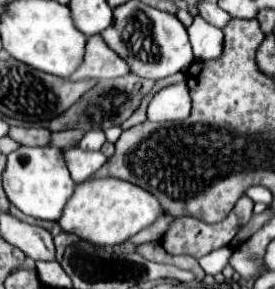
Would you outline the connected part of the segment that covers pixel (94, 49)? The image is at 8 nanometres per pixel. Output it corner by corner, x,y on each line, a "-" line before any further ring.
93,35
87,39
85,57
79,69
69,77
71,81
81,79
115,79
127,75
129,69
123,63
123,59
107,47
101,35

